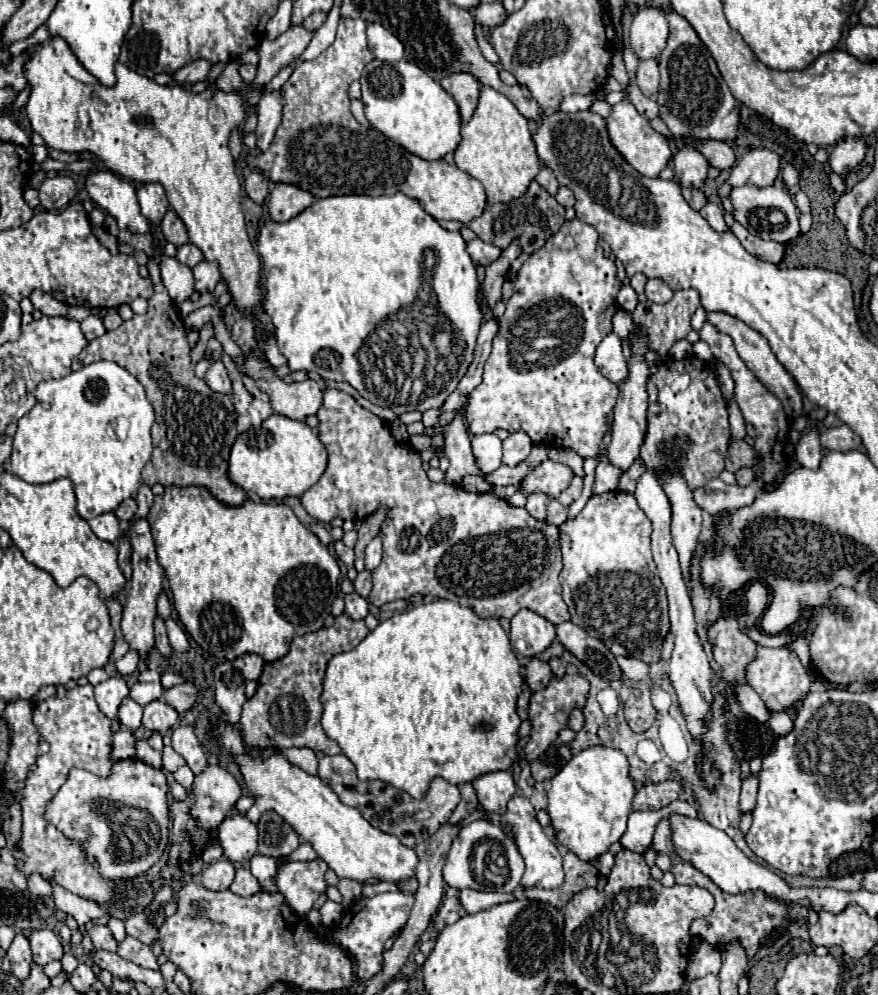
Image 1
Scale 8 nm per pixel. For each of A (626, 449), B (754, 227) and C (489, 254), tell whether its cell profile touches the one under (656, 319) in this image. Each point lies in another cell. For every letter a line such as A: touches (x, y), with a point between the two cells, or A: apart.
A: touches (644, 337)
B: apart
C: apart

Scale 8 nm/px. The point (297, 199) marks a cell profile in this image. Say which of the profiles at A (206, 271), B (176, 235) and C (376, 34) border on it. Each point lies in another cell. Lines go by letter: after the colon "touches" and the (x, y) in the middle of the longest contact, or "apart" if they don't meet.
A: apart
B: apart
C: apart

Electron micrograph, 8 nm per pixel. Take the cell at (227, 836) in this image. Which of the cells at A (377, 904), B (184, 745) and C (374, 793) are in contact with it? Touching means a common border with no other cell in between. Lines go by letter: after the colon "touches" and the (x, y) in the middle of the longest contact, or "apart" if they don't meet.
A: apart
B: apart
C: apart

